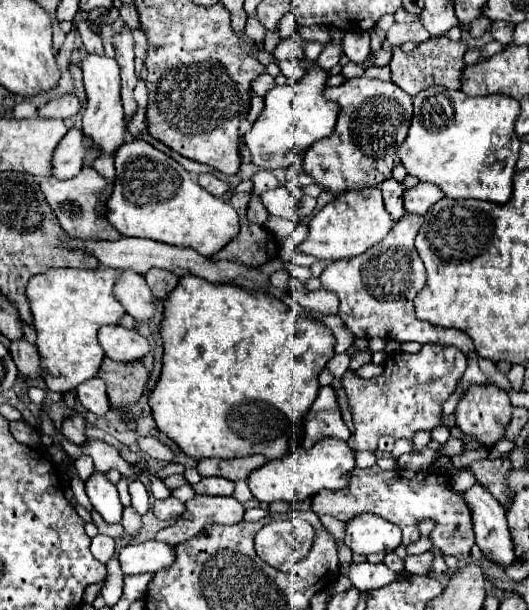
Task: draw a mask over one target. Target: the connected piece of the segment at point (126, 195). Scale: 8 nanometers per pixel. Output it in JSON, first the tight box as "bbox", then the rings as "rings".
{"bbox":[108,139,240,255],"rings":[[[142,139],[118,147],[116,189],[108,199],[108,221],[126,237],[146,237],[176,247],[192,247],[200,255],[218,253],[240,229],[240,217],[234,207],[210,195],[180,167],[178,161],[154,149]]]}

